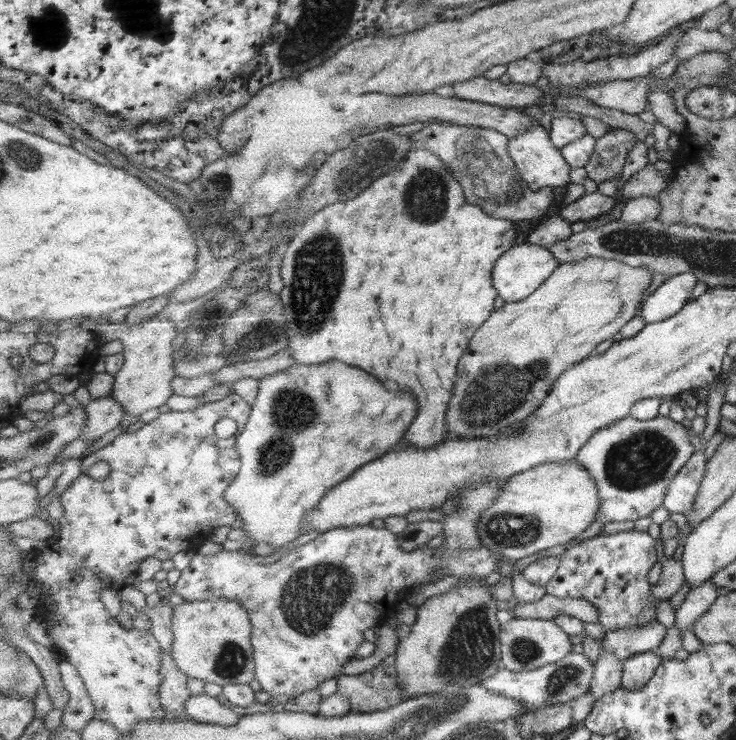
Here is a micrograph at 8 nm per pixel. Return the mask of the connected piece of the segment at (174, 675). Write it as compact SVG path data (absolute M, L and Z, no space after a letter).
M163 650L164 684L162 684L162 702L168 719L183 718L185 716L186 704L195 694L190 690L189 680L191 677L180 669L173 655Z

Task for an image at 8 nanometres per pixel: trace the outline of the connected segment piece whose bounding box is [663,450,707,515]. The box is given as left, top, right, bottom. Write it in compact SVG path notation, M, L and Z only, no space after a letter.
M696 450L688 462L674 475L664 495L663 507L668 509L668 512L684 515L690 513L706 464L704 453Z

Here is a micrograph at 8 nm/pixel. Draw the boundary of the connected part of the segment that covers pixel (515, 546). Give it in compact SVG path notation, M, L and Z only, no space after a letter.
M575 459L514 475L502 487L502 495L481 515L477 528L484 546L517 561L580 537L594 524L599 512L601 494L593 473Z

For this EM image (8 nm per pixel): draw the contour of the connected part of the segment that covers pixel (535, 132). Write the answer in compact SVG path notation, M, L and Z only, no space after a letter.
M538 122L510 139L510 152L513 159L518 161L518 168L522 171L524 181L528 183L530 190L538 193L542 193L546 188L562 188L566 190L572 184L570 170L572 170L573 165L564 156L562 149L553 143L550 134L551 132L546 130L546 126Z

